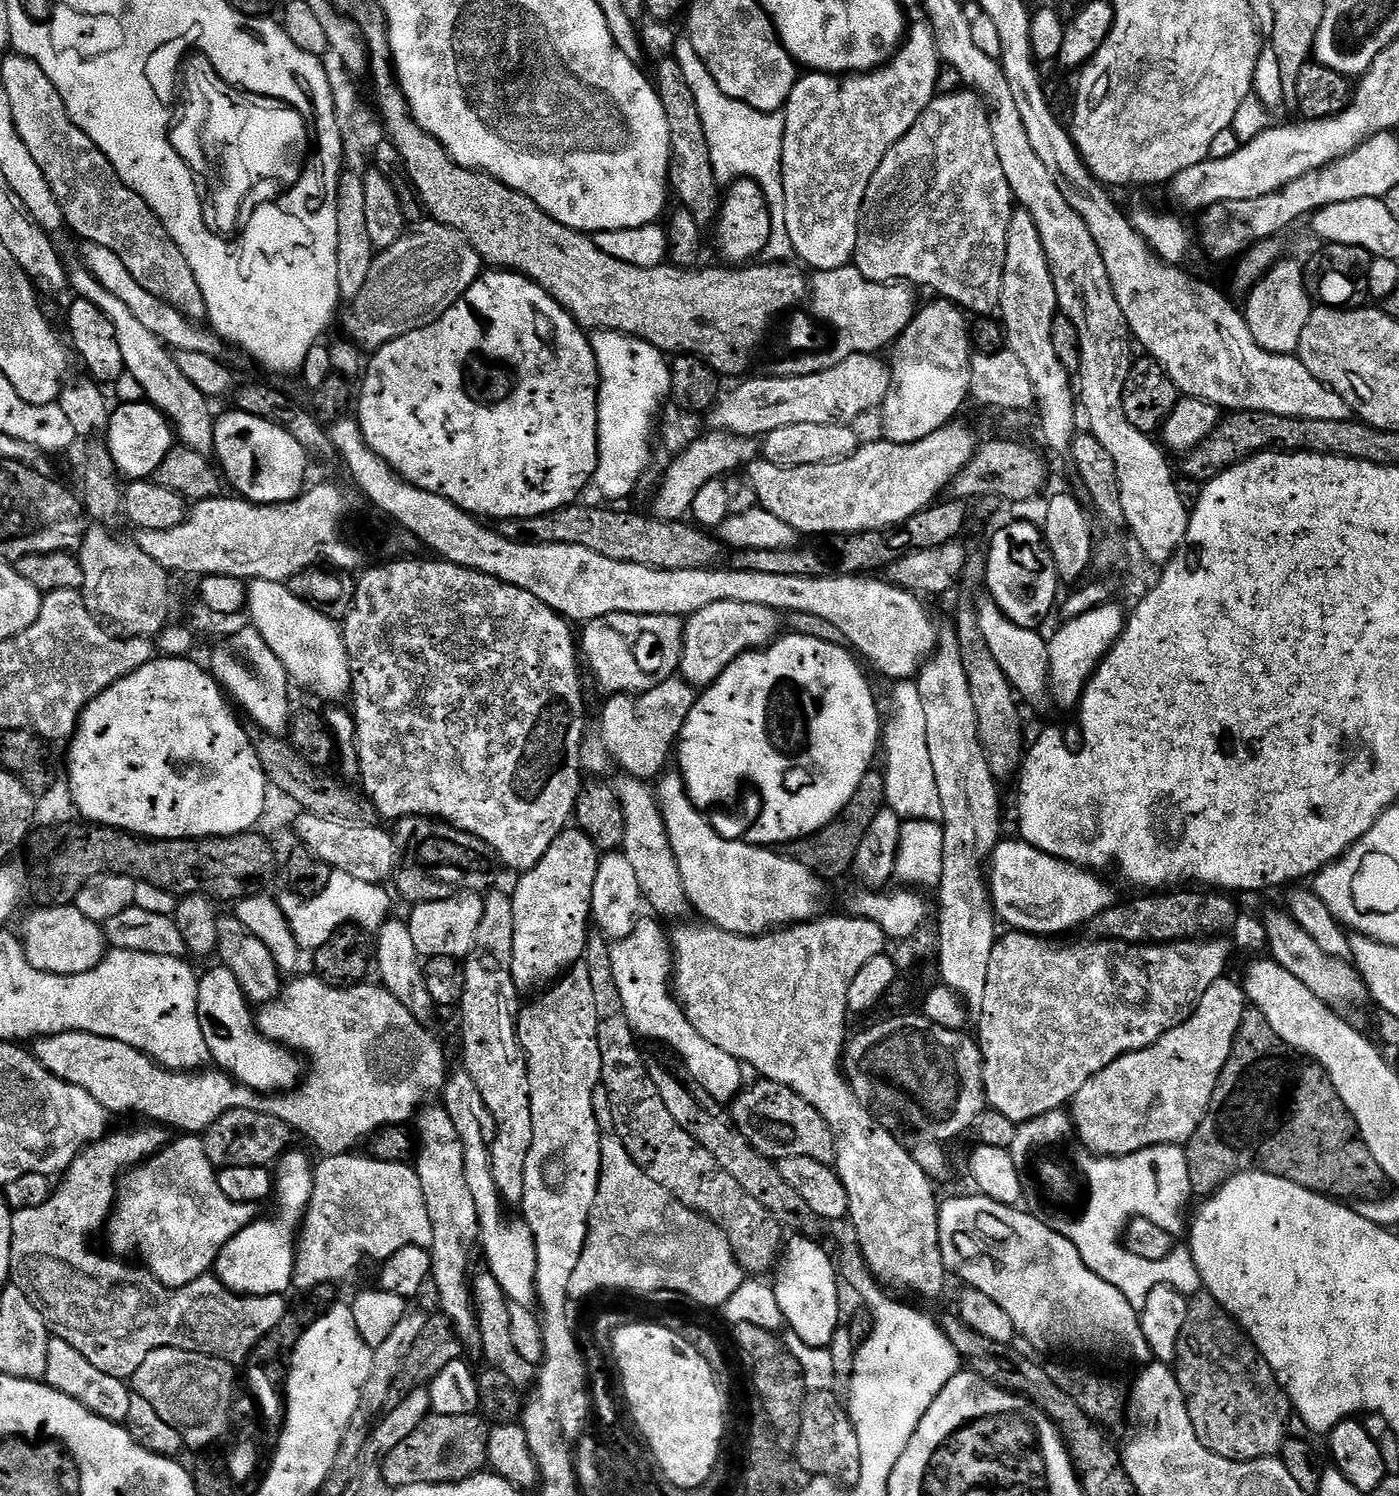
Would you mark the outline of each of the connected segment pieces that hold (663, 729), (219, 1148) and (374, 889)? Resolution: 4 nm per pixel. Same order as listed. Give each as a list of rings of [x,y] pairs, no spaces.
[[[673,678],[663,680],[657,688],[637,695],[631,706],[627,697],[612,696],[608,698],[600,716],[600,732],[587,737],[580,748],[578,757],[583,771],[606,772],[613,761],[618,764],[629,777],[649,781],[666,764],[670,750],[680,739],[680,731],[688,719],[690,710],[696,705],[698,692],[687,680]]]
[[[235,1108],[222,1114],[218,1122],[208,1127],[208,1131],[202,1136],[202,1147],[206,1158],[217,1170],[230,1166],[272,1166],[289,1151],[291,1144],[288,1143],[292,1136],[293,1129],[268,1112]]]
[[[333,871],[330,882],[315,896],[297,896],[295,892],[285,891],[284,897],[279,897],[278,907],[284,916],[284,922],[296,944],[301,950],[321,948],[338,929],[345,926],[355,926],[361,930],[376,930],[385,920],[389,919],[392,900],[388,897],[387,887],[362,882],[345,872]]]

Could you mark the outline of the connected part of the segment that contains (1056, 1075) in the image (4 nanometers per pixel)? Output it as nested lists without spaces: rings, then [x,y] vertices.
[[[1008,930],[1005,933],[1005,936],[1003,933],[997,939],[994,950],[990,954],[990,968],[986,970],[986,994],[982,1006],[978,1009],[978,1016],[980,1016],[978,1043],[984,1059],[982,1078],[984,1079],[984,1093],[988,1099],[987,1107],[998,1114],[1006,1114],[1006,1118],[1010,1118],[1010,1122],[1019,1126],[1027,1120],[1036,1120],[1047,1112],[1063,1109],[1063,1104],[1065,1107],[1072,1101],[1078,1094],[1078,1090],[1082,1090],[1082,1086],[1086,1086],[1086,1082],[1090,1082],[1102,1070],[1106,1070],[1106,1066],[1110,1066],[1110,1062],[1122,1058],[1128,1052],[1137,1052],[1146,1046],[1156,1044],[1158,1038],[1162,1038],[1162,1028],[1158,1028],[1158,1026],[1166,1026],[1164,1022],[1168,1018],[1148,1018],[1146,1014],[1142,1014],[1144,1012],[1142,1006],[1134,1006],[1138,1000],[1128,1000],[1128,990],[1136,990],[1136,986],[1132,986],[1134,980],[1128,980],[1128,978],[1132,978],[1132,974],[1138,974],[1136,956],[1132,956],[1130,944],[1121,940],[1105,940],[1103,938],[1087,938],[1088,940],[1080,940],[1077,944],[1056,944],[1060,942],[1052,938],[1033,936],[1031,932]]]

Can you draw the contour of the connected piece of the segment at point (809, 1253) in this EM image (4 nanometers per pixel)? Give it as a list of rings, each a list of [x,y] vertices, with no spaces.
[[[796,1234],[790,1240],[785,1243],[774,1272],[773,1296],[778,1298],[778,1306],[789,1329],[811,1347],[829,1347],[841,1323],[837,1269],[835,1272],[829,1254],[818,1244],[819,1241],[803,1234]]]

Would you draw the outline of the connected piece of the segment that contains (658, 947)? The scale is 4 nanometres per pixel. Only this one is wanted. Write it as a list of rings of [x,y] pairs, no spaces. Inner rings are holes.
[[[637,919],[634,930],[624,940],[611,945],[614,982],[618,982],[618,994],[626,1006],[628,1021],[637,1037],[649,1036],[668,1048],[673,1048],[687,1075],[697,1080],[710,1094],[710,1098],[721,1102],[731,1102],[745,1087],[745,1069],[726,1050],[718,1050],[714,1042],[706,1042],[702,1034],[686,1018],[680,1001],[674,995],[674,953],[669,933],[659,919]]]

